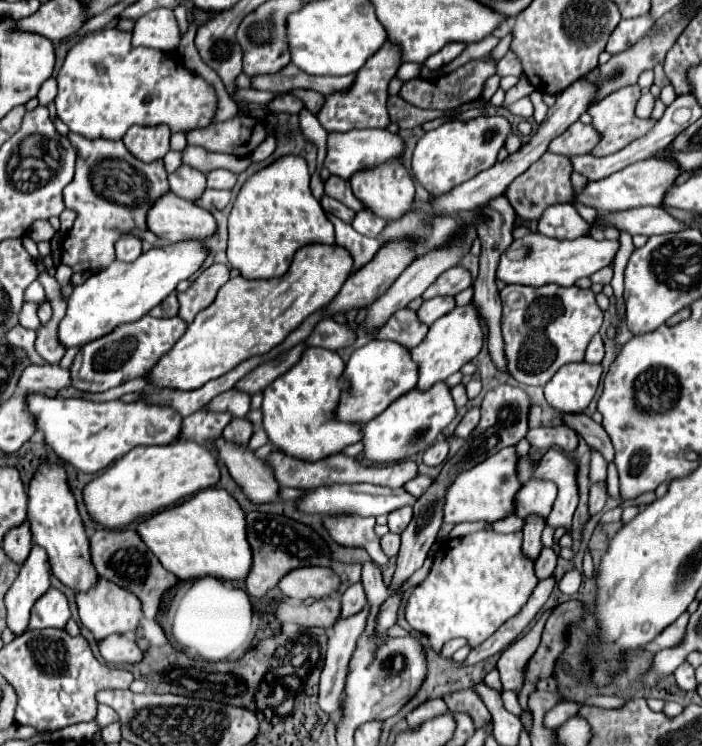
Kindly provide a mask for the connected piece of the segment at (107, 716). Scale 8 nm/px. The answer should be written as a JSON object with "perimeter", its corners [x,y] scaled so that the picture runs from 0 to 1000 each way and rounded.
{"perimeter":[[[141,945],[138,961],[135,961],[135,969],[141,972],[141,977],[152,975],[152,972],[161,969],[161,966],[167,966],[167,956],[164,956],[158,948],[152,948],[152,945]]]}

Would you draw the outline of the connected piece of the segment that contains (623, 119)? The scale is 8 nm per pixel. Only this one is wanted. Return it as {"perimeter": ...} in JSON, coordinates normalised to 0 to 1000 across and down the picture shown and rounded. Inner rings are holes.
{"perimeter":[[[893,114],[887,119],[879,119],[873,125],[868,125],[865,130],[859,130],[853,138],[848,138],[845,143],[839,143],[839,154],[845,157],[845,170],[850,176],[856,176],[856,192],[850,194],[850,200],[845,200],[842,208],[850,208],[850,210],[859,210],[859,208],[868,208],[873,202],[885,202],[887,197],[893,197],[899,189],[916,184],[919,178],[925,178],[925,173],[936,165],[936,160],[913,160],[905,154],[905,141],[907,141],[907,133],[910,133],[913,122],[907,114]]]}

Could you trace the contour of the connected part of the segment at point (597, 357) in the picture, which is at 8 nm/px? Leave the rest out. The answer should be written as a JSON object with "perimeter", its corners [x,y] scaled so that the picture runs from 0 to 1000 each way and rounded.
{"perimeter":[[[848,449],[833,471],[833,484],[836,487],[856,487],[859,481],[859,457],[856,457],[856,449]]]}

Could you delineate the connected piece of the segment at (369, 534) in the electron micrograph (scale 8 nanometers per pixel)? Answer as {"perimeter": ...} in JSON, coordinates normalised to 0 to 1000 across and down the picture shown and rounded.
{"perimeter":[[[466,693],[463,706],[472,720],[486,731],[511,731],[517,733],[528,749],[540,757],[554,755],[554,747],[543,739],[540,720],[534,714],[531,693]]]}

